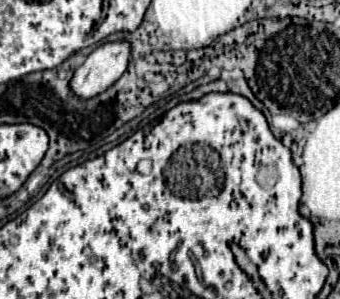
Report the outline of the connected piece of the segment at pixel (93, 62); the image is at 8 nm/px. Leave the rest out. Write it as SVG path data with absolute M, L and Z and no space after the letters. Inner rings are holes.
M126 41L104 43L96 47L86 61L74 71L70 89L80 99L92 99L104 93L126 71L130 59L130 45Z

